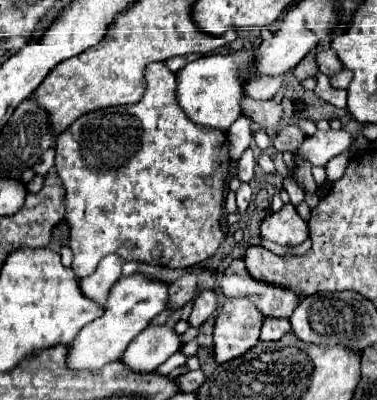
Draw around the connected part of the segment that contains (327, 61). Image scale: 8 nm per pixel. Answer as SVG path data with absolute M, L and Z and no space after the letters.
M324 40L320 46L316 46L316 64L318 70L324 72L326 76L342 70L342 62L338 60L336 52L330 48L330 40Z

